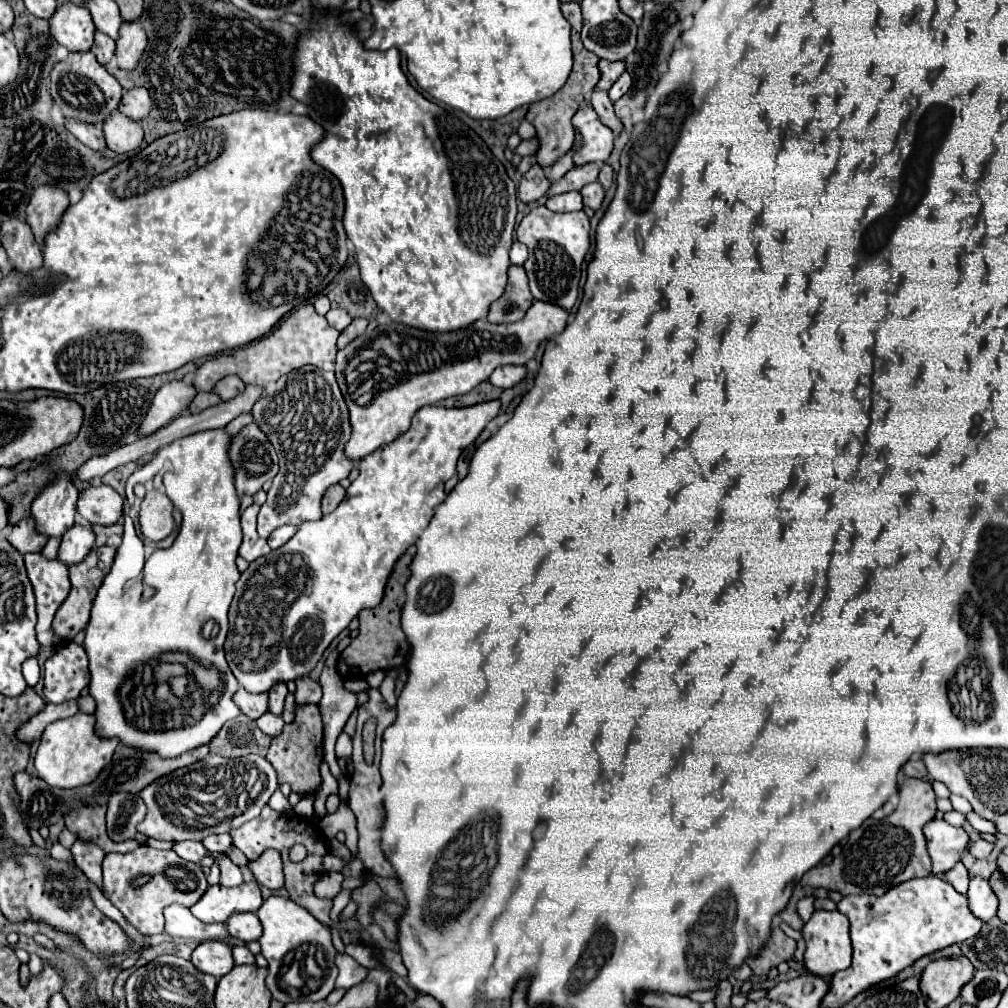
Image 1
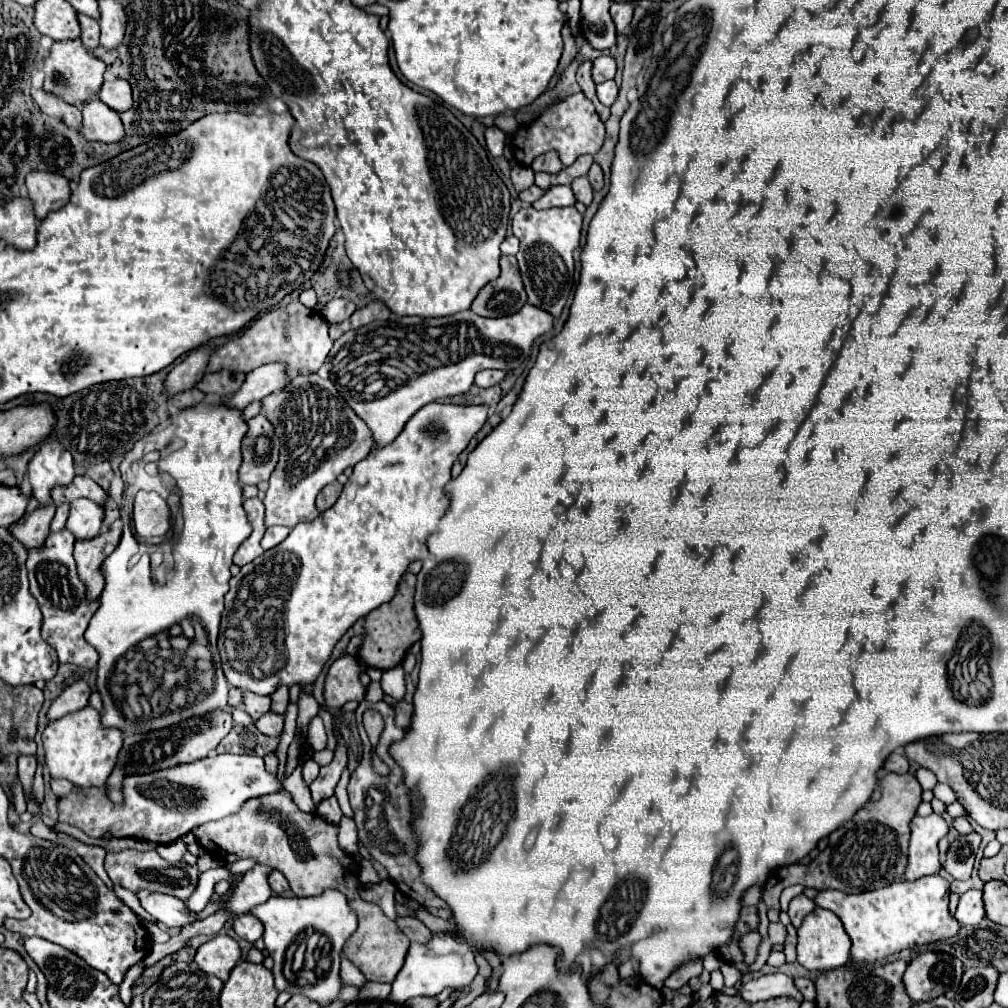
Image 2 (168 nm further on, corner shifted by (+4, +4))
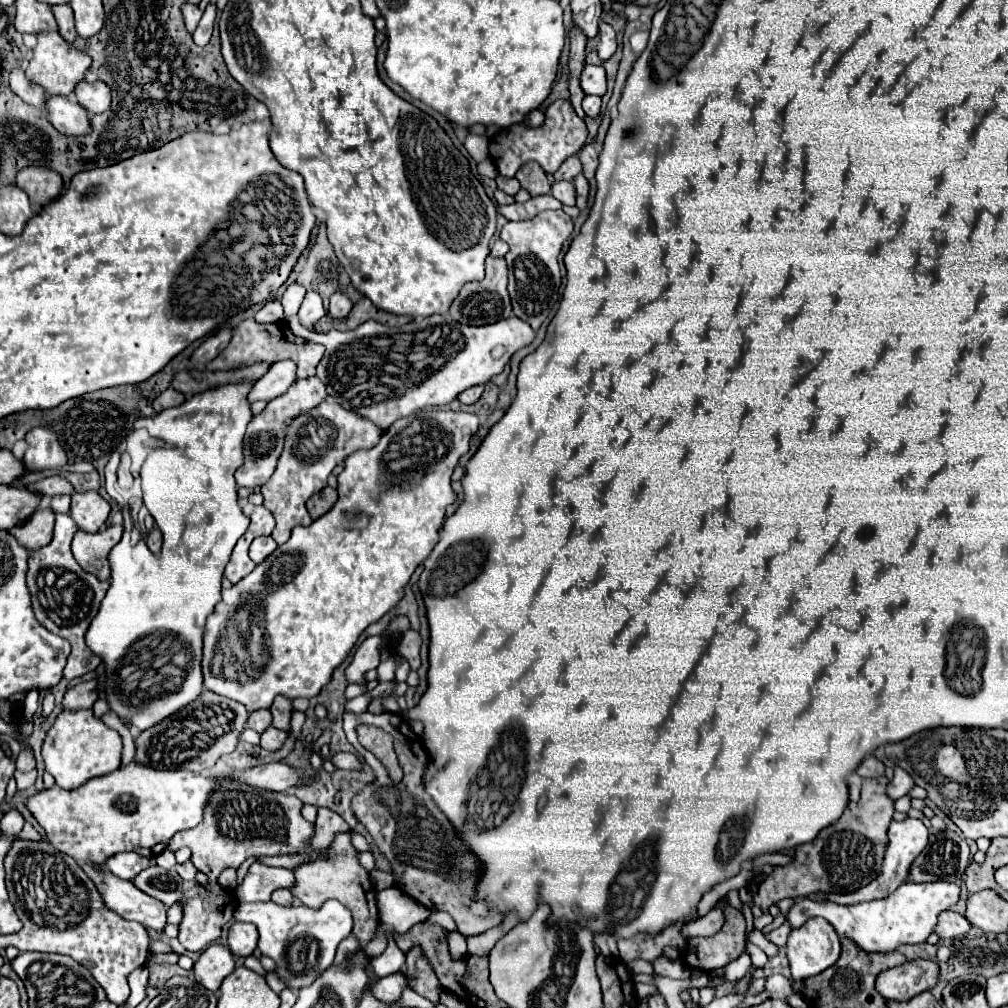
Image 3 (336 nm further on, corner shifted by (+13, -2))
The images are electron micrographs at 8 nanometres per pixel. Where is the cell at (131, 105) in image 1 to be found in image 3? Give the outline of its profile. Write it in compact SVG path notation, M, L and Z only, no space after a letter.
M83 81L75 87L75 95L91 115L103 113L111 107L111 87L107 87L107 83L103 81Z

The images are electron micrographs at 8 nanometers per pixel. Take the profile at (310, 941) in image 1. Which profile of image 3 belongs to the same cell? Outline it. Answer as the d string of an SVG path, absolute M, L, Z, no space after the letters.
M329 899L323 907L311 909L307 905L281 907L273 901L239 903L233 913L235 921L251 921L259 931L259 951L275 961L275 973L293 991L309 987L327 967L333 965L337 945L351 933L351 911L339 901Z

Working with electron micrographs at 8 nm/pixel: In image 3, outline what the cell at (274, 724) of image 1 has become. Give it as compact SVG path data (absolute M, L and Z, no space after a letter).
M267 727L267 731L263 731L263 735L261 735L261 747L263 749L269 749L269 751L277 751L281 745L283 745L283 741L287 739L287 733L285 731L279 731L279 729L275 729L275 727Z

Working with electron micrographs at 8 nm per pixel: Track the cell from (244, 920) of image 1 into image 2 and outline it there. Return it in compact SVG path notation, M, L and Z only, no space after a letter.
M244 913L244 915L238 915L234 919L234 931L236 931L236 935L240 939L256 943L262 937L262 933L264 933L264 925L252 913Z

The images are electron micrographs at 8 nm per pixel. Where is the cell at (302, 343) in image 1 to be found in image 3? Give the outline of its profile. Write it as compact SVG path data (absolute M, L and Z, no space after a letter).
M245 319L241 325L235 327L233 339L227 345L223 353L219 353L211 363L207 363L207 369L221 369L221 371L233 371L241 367L251 367L255 363L277 363L283 359L291 359L297 365L297 377L311 377L315 375L315 367L323 357L325 347L317 345L313 341L307 341L303 337L297 337L285 321L279 323L257 323L255 319Z

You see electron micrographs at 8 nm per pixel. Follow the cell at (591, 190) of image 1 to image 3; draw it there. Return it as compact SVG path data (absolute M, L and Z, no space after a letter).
M563 181L563 183L553 183L551 187L551 195L555 199L559 199L563 205L575 207L575 187L571 181Z

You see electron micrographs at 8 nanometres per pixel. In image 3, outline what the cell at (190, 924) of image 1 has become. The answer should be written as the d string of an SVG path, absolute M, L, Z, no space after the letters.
M83 865L83 871L95 881L109 909L113 909L115 913L119 913L129 921L141 923L147 929L155 929L159 933L165 929L167 905L159 903L151 895L145 895L131 881L119 879L109 871L99 873L91 865Z

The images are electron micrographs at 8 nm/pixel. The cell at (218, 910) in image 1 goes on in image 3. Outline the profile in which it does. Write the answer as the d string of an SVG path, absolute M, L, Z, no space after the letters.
M253 863L239 887L239 901L247 903L269 901L273 889L291 887L293 883L295 883L293 871L283 867L267 867L261 863Z

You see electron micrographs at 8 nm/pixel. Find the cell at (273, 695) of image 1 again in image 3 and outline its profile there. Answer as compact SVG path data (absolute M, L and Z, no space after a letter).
M277 697L271 705L271 715L273 715L273 727L289 731L289 717L291 717L291 701L287 697Z

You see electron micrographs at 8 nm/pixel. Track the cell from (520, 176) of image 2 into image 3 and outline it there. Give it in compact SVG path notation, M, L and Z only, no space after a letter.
M497 175L495 181L497 181L497 187L499 187L501 191L509 193L509 195L515 195L515 193L521 189L521 185L519 185L517 179L507 179L507 177L503 177L503 175Z

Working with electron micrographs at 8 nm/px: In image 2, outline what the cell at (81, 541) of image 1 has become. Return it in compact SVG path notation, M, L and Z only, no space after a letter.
M76 499L70 505L70 517L66 527L72 529L76 539L92 539L98 535L104 519L104 505L90 499Z

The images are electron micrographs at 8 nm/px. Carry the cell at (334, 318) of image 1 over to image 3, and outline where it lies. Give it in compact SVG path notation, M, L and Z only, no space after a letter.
M335 293L335 295L331 295L329 315L331 315L333 319L343 319L343 317L347 317L347 315L349 315L351 307L353 307L353 303L351 303L351 301L349 301L345 295Z

